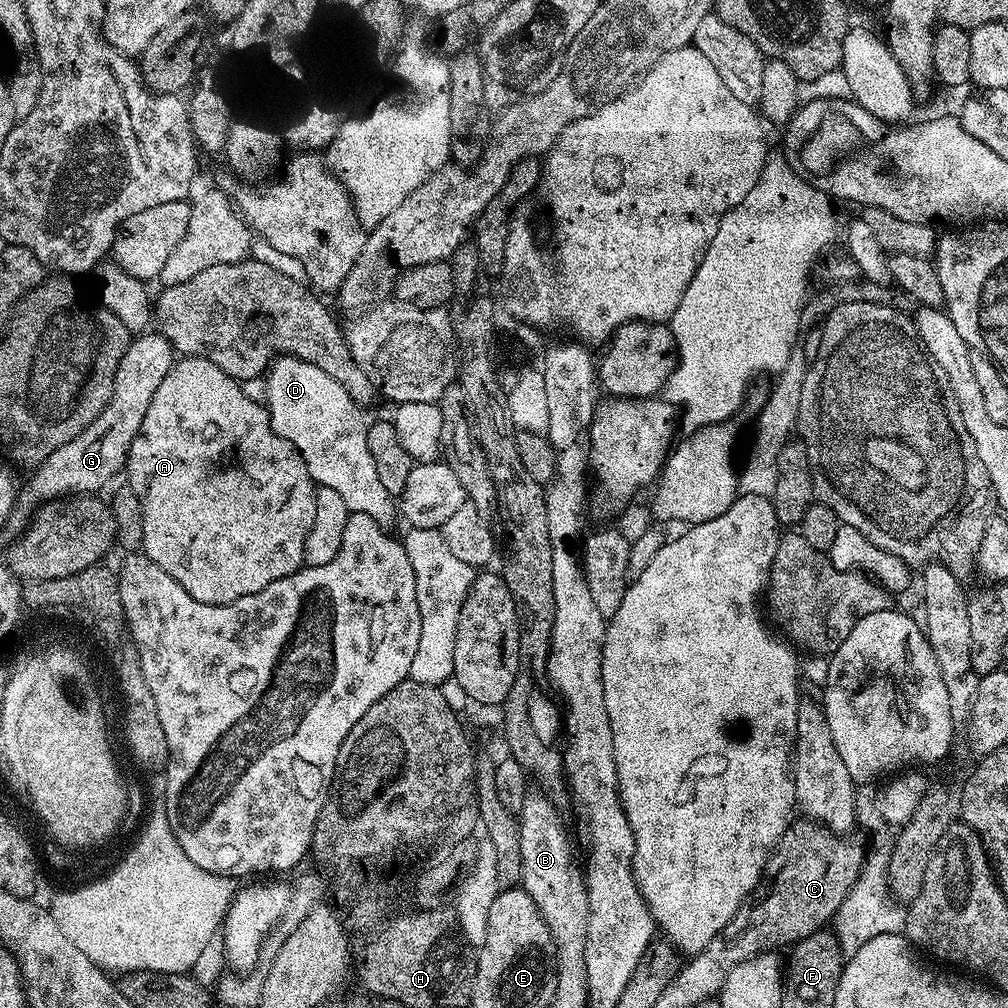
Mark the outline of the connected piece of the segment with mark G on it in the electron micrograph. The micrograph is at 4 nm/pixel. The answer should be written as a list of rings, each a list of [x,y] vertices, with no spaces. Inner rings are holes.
[[[148,330],[137,335],[131,341],[118,364],[118,374],[114,380],[114,390],[110,402],[66,446],[58,446],[50,458],[37,464],[28,485],[19,489],[16,505],[8,515],[7,531],[19,534],[28,527],[32,513],[47,500],[59,500],[61,496],[73,494],[96,494],[104,488],[116,475],[125,471],[128,462],[128,451],[134,438],[140,433],[142,418],[146,418],[146,410],[150,410],[150,398],[154,398],[154,390],[162,386],[162,378],[170,374],[172,365],[176,363],[178,353],[172,343],[158,330]]]

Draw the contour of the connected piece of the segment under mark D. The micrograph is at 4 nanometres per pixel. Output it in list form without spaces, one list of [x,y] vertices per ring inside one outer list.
[[[277,356],[266,373],[267,380],[266,407],[270,422],[277,434],[286,438],[286,442],[290,442],[298,450],[298,454],[302,454],[312,479],[319,487],[336,491],[342,502],[346,502],[349,512],[366,514],[369,518],[374,518],[378,526],[391,529],[396,516],[398,520],[398,500],[378,479],[378,469],[374,466],[374,457],[370,455],[370,445],[366,442],[369,421],[364,420],[363,414],[360,413],[363,412],[361,405],[350,398],[342,382],[330,378],[326,370],[318,370],[318,366],[302,362],[293,356]]]

